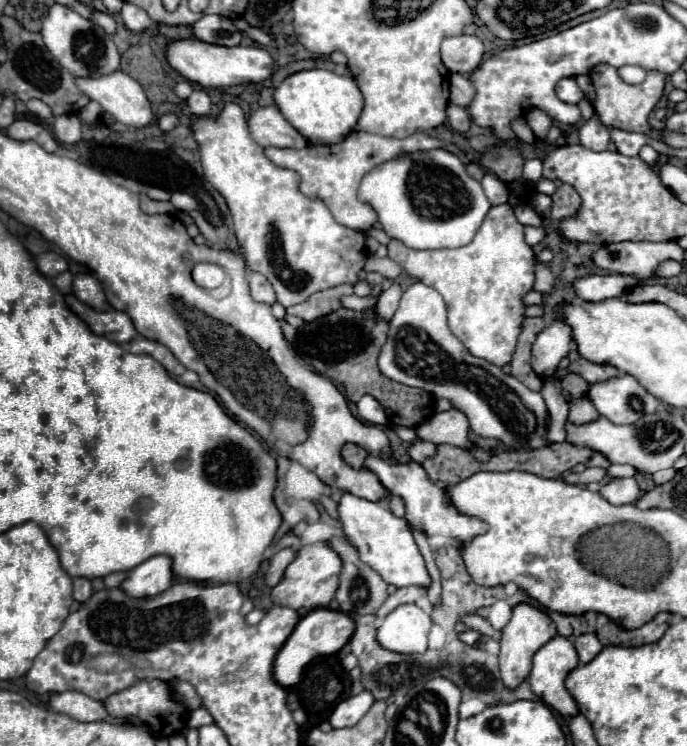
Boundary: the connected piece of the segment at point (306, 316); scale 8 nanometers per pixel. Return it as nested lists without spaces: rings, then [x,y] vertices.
[[[348,284],[316,292],[306,302],[302,302],[298,306],[290,306],[288,314],[300,316],[304,322],[312,322],[312,320],[316,320],[316,318],[340,308],[342,306],[340,304],[340,296],[346,296],[346,294],[352,294],[352,286],[348,286]]]

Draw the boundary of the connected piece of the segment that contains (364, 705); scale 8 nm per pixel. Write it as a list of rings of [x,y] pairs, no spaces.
[[[362,690],[360,694],[356,694],[348,700],[342,700],[330,716],[332,728],[346,728],[346,726],[358,724],[362,720],[362,716],[370,710],[372,704],[374,704],[374,696],[370,690]]]

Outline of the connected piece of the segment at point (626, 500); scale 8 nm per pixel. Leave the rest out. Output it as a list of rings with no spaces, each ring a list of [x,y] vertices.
[[[614,478],[606,486],[600,488],[600,494],[610,502],[610,504],[634,504],[640,498],[640,488],[634,478]]]

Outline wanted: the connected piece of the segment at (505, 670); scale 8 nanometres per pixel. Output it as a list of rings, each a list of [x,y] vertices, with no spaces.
[[[516,604],[512,610],[512,618],[510,622],[502,628],[502,638],[500,638],[500,674],[502,680],[508,688],[516,688],[528,674],[532,668],[532,656],[540,650],[540,646],[544,646],[550,638],[554,638],[556,632],[556,624],[552,622],[552,618],[542,612],[540,608],[532,606],[532,604]]]

